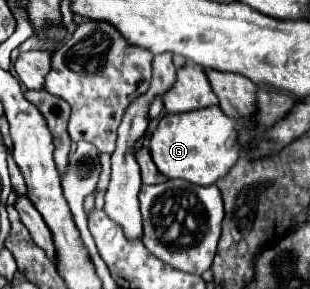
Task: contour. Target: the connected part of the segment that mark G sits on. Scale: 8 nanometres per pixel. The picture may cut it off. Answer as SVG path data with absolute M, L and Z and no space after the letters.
M220 106L182 114L164 114L150 136L150 152L158 170L166 178L180 178L198 186L210 186L220 176L226 176L238 160L238 146L236 122L228 118Z

